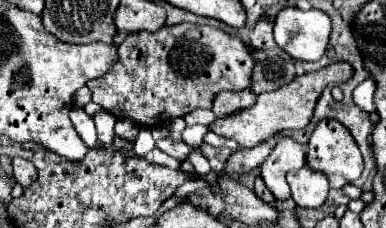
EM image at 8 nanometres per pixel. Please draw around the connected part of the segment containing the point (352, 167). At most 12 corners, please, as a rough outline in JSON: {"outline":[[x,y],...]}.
{"outline":[[323,119],[309,139],[307,165],[331,187],[349,185],[363,157],[349,129]]}

